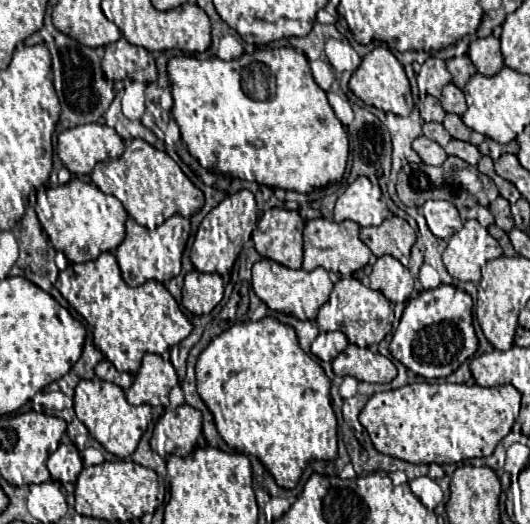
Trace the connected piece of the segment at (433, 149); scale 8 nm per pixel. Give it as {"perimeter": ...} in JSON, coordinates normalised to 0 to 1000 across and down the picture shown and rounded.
{"perimeter":[[[792,258],[789,265],[781,265],[777,281],[781,281],[781,288],[792,296],[792,303],[796,303],[804,315],[830,319],[830,315],[842,307],[842,300],[845,300],[826,273],[819,273],[815,265],[808,265],[808,261],[800,261],[800,258]]]}

